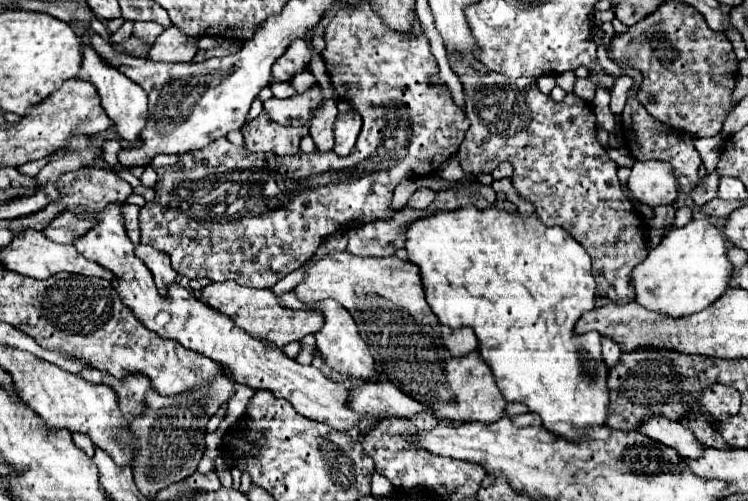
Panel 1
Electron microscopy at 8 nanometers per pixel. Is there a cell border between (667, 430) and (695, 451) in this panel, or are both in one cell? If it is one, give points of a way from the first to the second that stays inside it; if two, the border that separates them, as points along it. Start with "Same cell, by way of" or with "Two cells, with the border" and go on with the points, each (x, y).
Same cell, by way of (682, 441)

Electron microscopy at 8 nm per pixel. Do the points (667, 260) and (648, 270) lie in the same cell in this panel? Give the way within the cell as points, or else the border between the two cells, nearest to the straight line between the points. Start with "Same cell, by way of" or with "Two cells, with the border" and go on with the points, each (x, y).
Same cell, by way of (659, 270)

